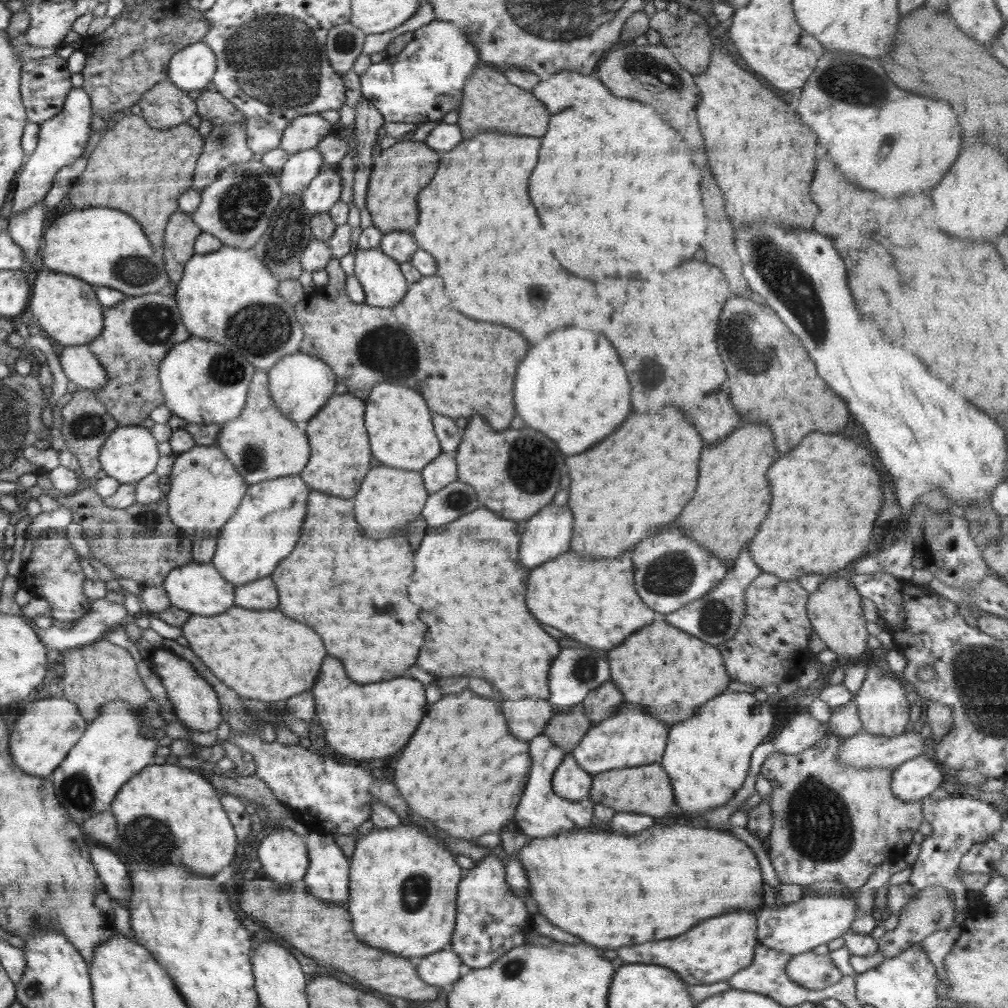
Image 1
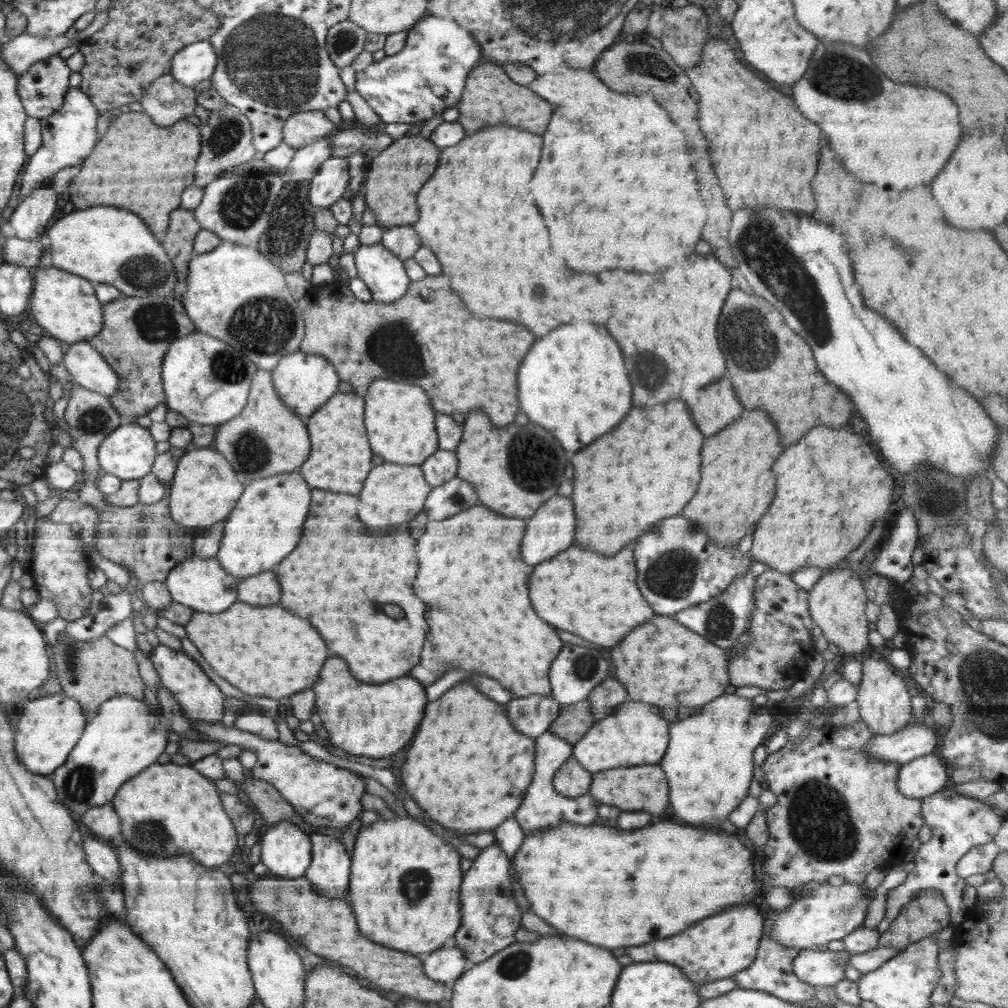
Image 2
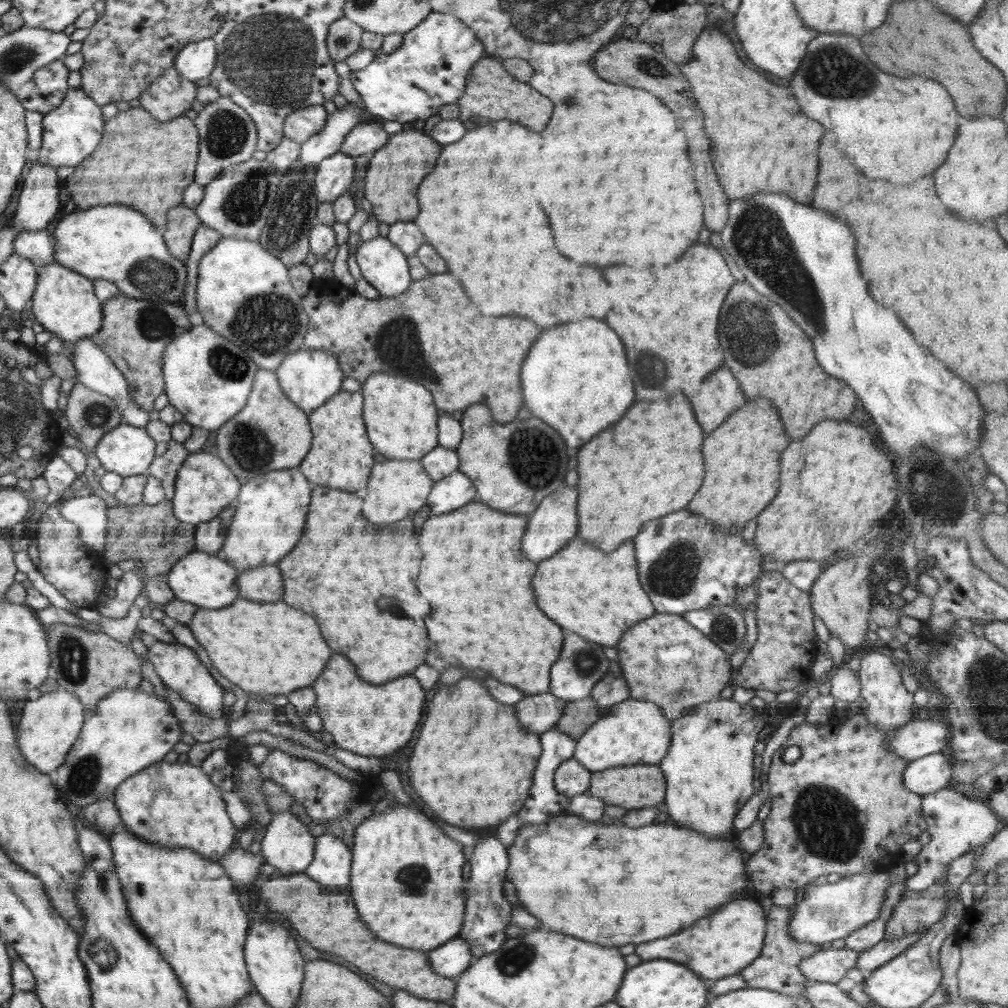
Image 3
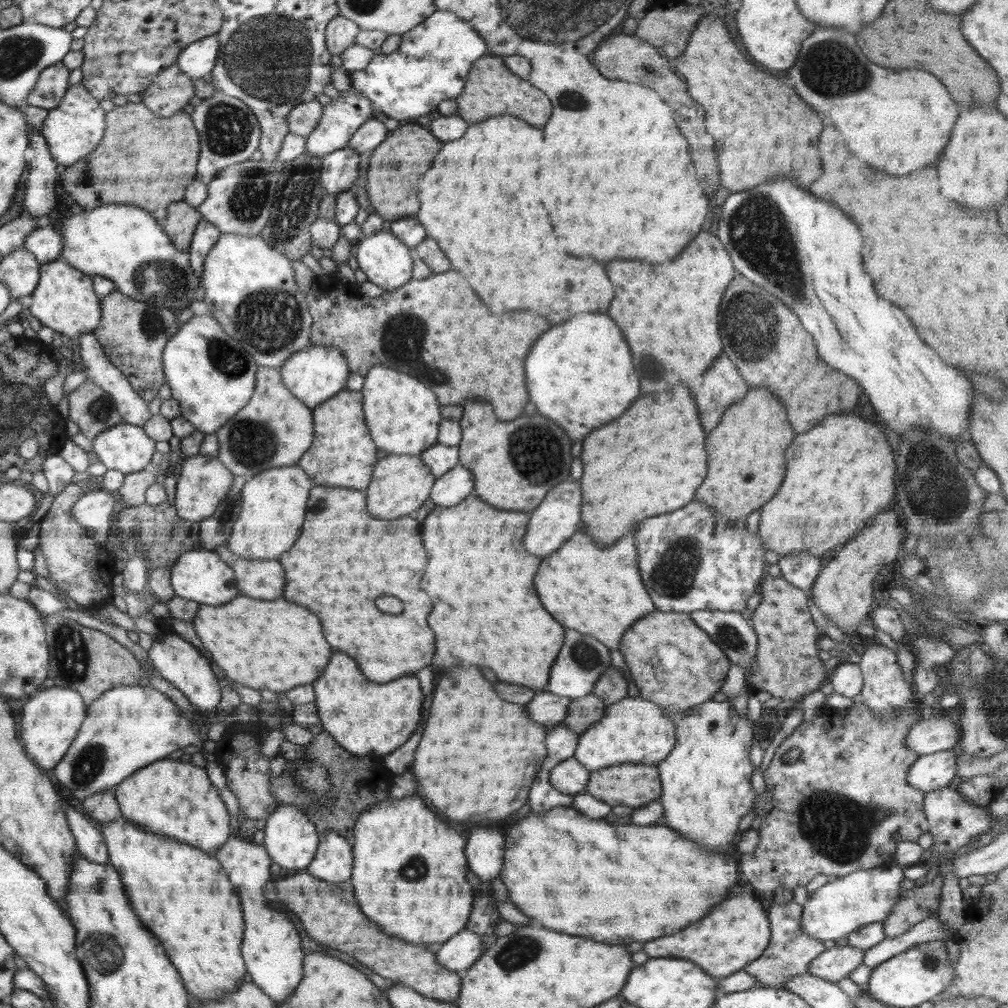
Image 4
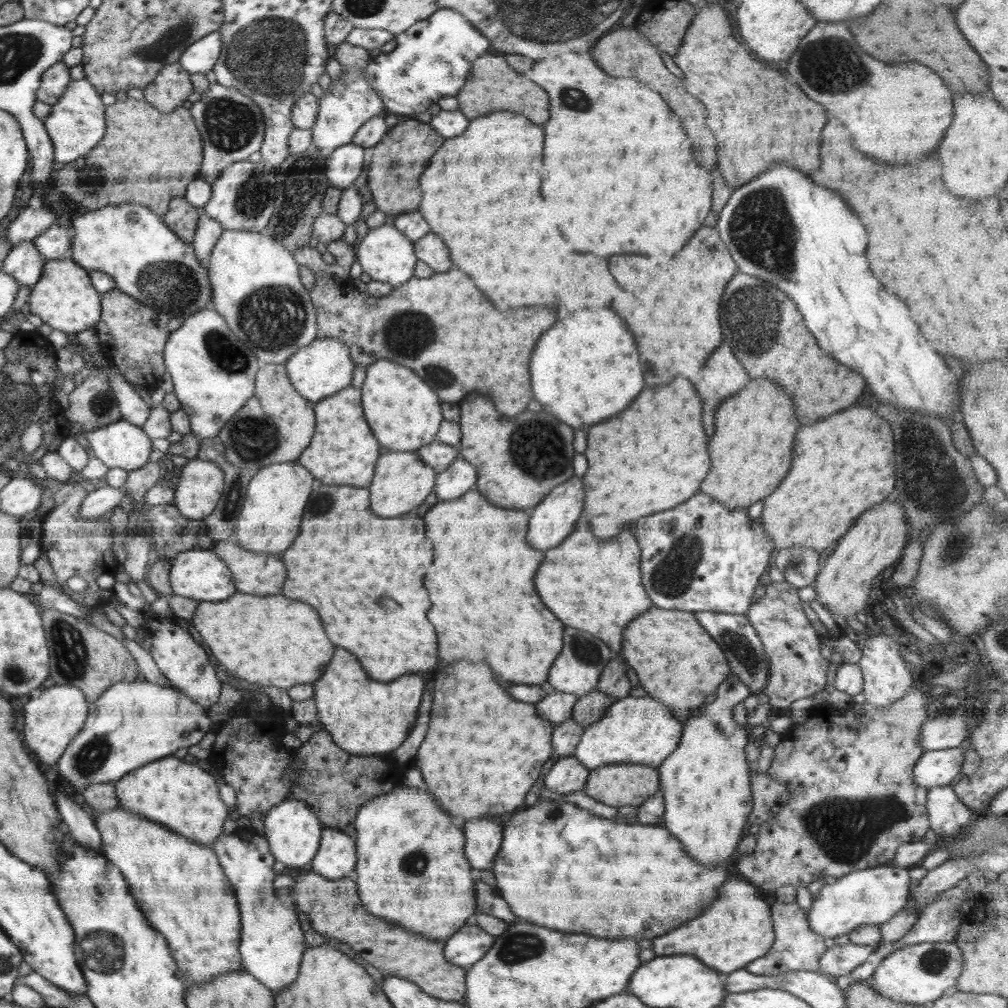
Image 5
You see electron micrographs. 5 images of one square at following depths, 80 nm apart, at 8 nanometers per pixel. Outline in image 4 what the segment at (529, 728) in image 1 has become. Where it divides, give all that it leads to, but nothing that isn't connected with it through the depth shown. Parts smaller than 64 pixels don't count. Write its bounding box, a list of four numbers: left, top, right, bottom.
[526,689,572,730]

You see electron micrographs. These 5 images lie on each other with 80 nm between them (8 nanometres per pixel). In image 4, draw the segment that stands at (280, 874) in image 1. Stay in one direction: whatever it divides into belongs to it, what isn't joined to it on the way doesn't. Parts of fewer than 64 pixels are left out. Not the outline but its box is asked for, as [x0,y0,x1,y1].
[261,804,320,870]

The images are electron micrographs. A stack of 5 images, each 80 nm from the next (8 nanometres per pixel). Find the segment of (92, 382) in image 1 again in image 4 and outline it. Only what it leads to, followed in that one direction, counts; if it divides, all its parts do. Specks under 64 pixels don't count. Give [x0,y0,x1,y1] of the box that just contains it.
[78,332,151,426]

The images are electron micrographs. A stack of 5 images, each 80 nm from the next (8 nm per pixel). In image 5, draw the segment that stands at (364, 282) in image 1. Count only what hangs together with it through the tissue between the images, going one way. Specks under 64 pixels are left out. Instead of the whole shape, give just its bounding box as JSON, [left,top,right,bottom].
[355,224,418,287]

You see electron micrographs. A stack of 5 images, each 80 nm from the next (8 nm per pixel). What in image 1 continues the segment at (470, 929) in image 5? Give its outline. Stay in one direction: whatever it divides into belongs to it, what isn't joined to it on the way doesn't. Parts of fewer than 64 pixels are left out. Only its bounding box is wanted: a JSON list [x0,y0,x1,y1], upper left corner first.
[417,949,462,987]

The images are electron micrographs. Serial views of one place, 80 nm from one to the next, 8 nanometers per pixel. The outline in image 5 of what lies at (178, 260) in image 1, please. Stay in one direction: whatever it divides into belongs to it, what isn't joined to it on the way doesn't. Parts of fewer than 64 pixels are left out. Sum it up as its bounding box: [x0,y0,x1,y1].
[163,197,202,242]

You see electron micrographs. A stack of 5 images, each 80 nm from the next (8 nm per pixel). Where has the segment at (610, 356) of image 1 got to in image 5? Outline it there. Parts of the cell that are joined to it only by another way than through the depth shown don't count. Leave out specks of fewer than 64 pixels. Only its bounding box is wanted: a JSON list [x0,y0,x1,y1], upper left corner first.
[530,312,644,430]

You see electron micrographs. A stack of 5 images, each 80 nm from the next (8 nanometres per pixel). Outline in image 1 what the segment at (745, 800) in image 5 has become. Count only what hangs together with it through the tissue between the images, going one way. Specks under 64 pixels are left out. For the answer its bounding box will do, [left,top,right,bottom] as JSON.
[662,690,773,822]

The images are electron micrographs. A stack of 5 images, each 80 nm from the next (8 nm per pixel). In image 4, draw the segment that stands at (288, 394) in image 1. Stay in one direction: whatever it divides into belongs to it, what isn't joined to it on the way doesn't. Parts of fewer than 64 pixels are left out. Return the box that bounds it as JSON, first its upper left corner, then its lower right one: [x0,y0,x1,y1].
[280,344,349,409]

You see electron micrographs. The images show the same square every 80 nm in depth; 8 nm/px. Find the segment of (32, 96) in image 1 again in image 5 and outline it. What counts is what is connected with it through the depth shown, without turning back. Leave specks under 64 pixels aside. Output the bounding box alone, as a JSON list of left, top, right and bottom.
[36,61,70,106]

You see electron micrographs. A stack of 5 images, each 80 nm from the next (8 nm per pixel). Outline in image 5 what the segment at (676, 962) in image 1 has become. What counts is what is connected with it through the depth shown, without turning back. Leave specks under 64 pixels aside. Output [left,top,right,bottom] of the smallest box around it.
[652,875,775,976]

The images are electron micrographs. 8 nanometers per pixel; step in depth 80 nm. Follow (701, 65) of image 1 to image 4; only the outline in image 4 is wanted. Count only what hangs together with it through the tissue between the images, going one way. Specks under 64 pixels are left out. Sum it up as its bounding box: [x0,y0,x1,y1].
[635,4,705,62]

